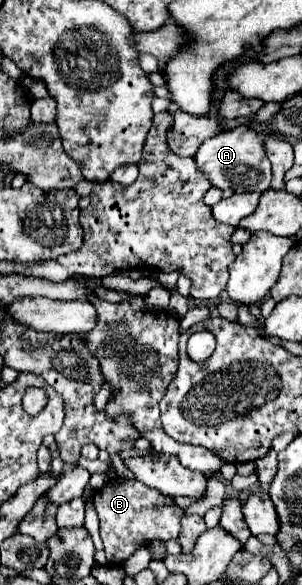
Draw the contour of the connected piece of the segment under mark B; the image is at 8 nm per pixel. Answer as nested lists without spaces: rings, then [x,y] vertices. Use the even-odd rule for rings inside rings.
[[[109,479],[103,489],[95,491],[93,503],[99,515],[99,531],[105,545],[105,555],[113,565],[125,563],[137,547],[147,545],[155,539],[177,539],[181,531],[181,517],[185,515],[185,511],[175,505],[171,497],[163,497],[159,491],[143,487],[143,483],[137,479]]]

